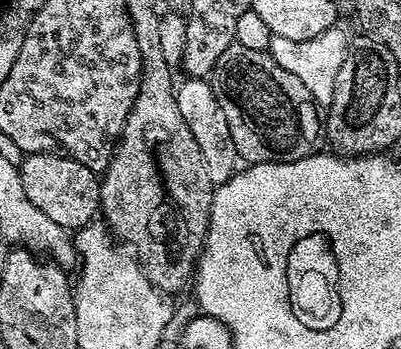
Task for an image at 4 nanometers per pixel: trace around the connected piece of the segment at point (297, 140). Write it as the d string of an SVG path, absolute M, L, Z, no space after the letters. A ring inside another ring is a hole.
M236 43L232 44L224 51L220 59L216 60L216 65L209 73L208 80L212 91L216 91L216 99L224 111L224 116L228 119L228 131L232 131L232 143L236 143L236 151L243 162L268 163L269 161L299 161L300 159L311 157L312 154L319 152L320 145L318 145L318 140L321 142L324 137L324 121L320 116L319 106L314 104L308 87L304 87L304 83L300 83L300 79L296 79L296 75L292 75L292 71L284 71L284 67L280 67L280 63L276 63L276 59L272 59L269 52L252 51L248 47L240 47Z

